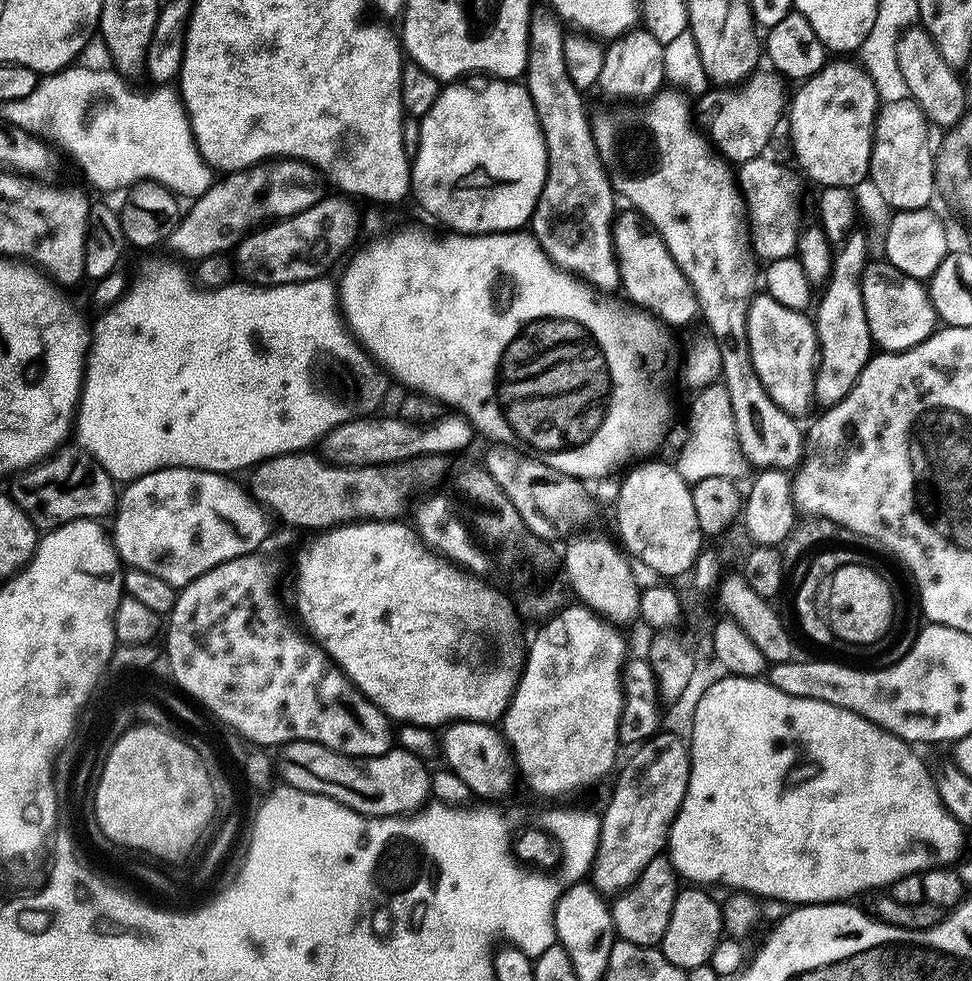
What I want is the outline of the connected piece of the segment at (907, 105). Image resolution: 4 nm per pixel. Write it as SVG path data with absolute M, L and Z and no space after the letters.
M903 98L904 100L888 100L879 105L876 113L876 124L872 130L872 157L870 158L870 184L873 184L875 195L882 195L886 198L886 202L892 210L905 212L906 210L914 210L915 208L927 208L933 202L932 200L932 180L934 184L934 152L928 149L928 128L930 129L930 121L925 116L924 111L917 106L916 101L911 98Z

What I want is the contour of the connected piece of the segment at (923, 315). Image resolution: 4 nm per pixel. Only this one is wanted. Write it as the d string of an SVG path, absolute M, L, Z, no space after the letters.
M865 263L859 278L866 322L870 326L873 341L886 352L904 352L908 348L918 346L938 328L936 312L928 301L925 285L892 264L872 263Z

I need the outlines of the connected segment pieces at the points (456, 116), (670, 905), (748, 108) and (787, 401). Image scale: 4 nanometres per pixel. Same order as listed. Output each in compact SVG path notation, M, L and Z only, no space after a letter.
M492 78L481 88L471 88L468 82L452 82L441 87L438 102L430 106L430 110L420 120L420 141L416 155L411 157L410 171L412 182L410 185L411 195L416 195L416 200L433 216L436 220L441 220L445 224L445 229L456 234L487 234L489 232L514 232L523 229L532 219L532 211L536 209L538 198L544 189L544 179L548 169L548 159L546 158L546 146L542 138L540 123L534 110L534 102L530 98L527 87L523 83L511 80L501 80Z
M661 854L646 862L636 881L611 901L610 911L615 935L638 946L651 948L659 945L662 934L666 934L670 913L674 911L674 898L681 887L677 870L667 855Z
M767 71L753 72L739 86L721 91L724 93L716 100L710 136L713 141L718 144L720 142L719 147L726 153L729 161L754 159L767 146L768 139L776 132L776 127L779 124L781 127L782 117L786 112L785 81L775 71Z
M760 294L748 309L748 349L754 370L773 403L789 418L801 418L814 404L818 341L816 325L804 312L795 312Z

